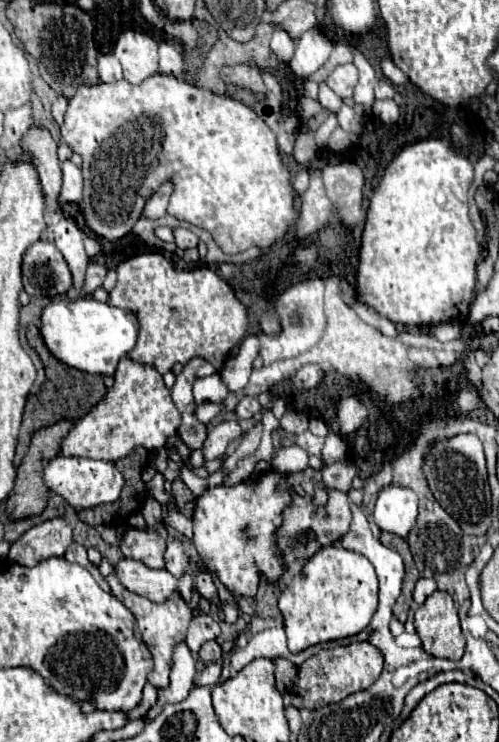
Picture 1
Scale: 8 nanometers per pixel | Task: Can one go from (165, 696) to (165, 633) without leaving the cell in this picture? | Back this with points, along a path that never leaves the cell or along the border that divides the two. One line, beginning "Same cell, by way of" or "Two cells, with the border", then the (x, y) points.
Two cells, with the border (157, 688), (166, 688), (169, 685), (169, 676), (173, 665), (174, 649), (180, 643), (185, 642)

